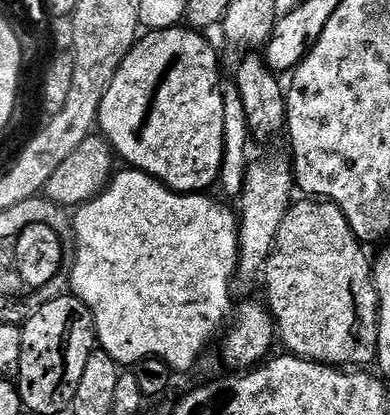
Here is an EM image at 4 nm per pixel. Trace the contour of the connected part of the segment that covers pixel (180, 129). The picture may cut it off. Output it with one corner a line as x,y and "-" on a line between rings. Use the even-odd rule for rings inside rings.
173,28
171,30
154,30
144,35
132,47
131,52
122,60
114,80
106,88
102,96
98,115
98,130
107,138
109,146
117,155
125,158
127,165
133,170
141,170
158,182
163,182
169,190
179,190
181,194
195,194
207,191
207,186
215,187
220,177
222,156
224,155
224,109
222,108
222,77
220,78
220,62
216,59
216,50
204,39
203,33
191,28

